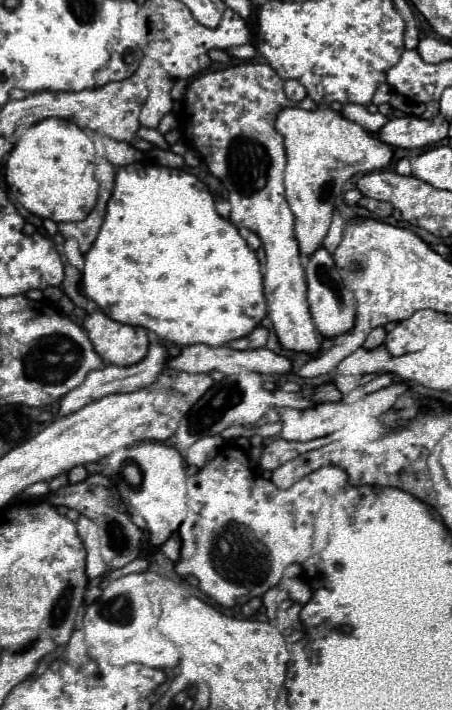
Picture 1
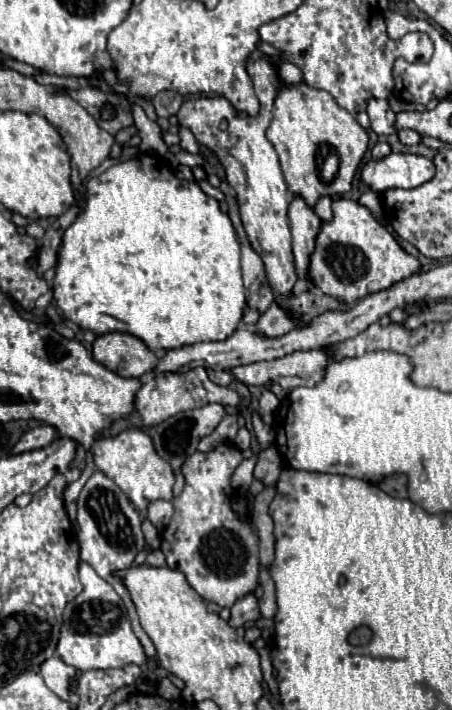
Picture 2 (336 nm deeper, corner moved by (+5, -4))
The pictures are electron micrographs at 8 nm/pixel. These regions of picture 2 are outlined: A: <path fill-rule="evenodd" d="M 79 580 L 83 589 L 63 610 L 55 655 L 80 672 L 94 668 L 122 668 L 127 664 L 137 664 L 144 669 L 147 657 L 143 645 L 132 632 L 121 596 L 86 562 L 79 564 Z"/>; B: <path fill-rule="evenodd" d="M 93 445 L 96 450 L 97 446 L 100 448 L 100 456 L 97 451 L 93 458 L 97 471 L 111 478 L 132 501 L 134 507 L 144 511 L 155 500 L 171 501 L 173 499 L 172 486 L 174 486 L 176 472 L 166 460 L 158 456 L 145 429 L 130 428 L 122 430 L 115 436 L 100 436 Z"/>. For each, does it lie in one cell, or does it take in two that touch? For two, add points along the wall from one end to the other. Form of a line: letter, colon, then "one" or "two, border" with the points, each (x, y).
A: one
B: one

